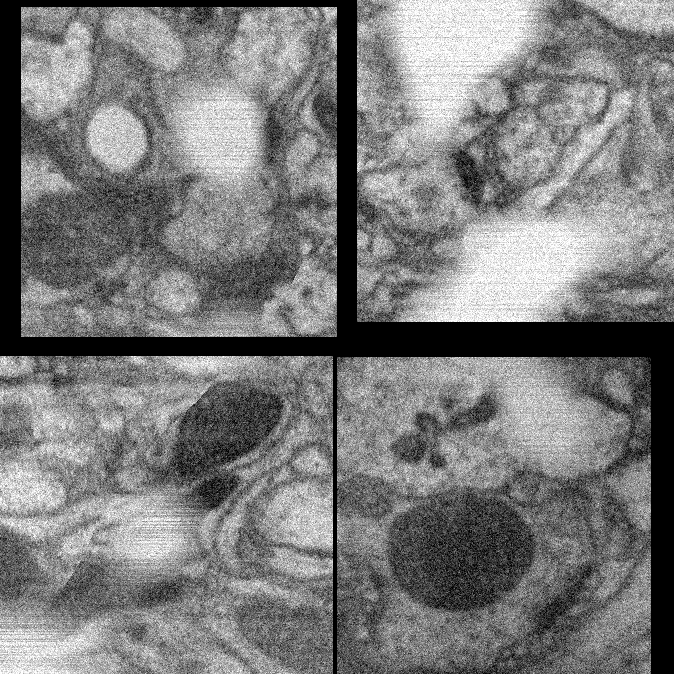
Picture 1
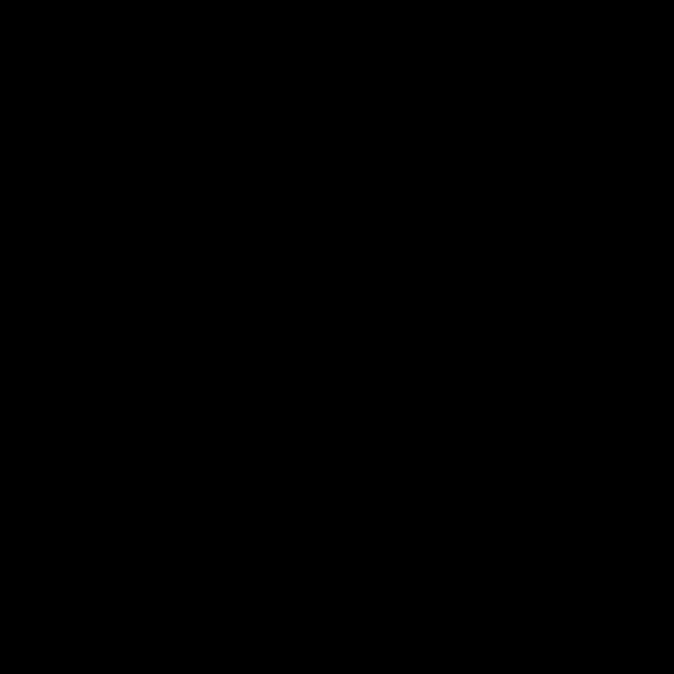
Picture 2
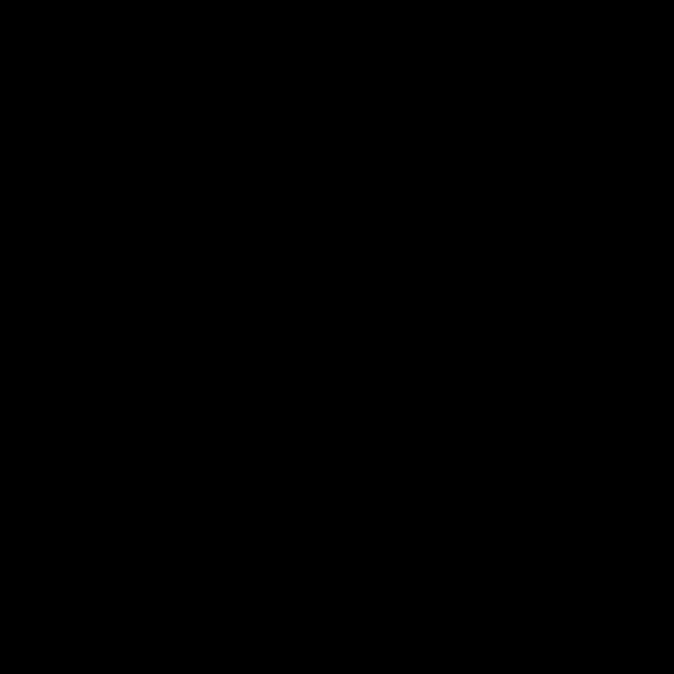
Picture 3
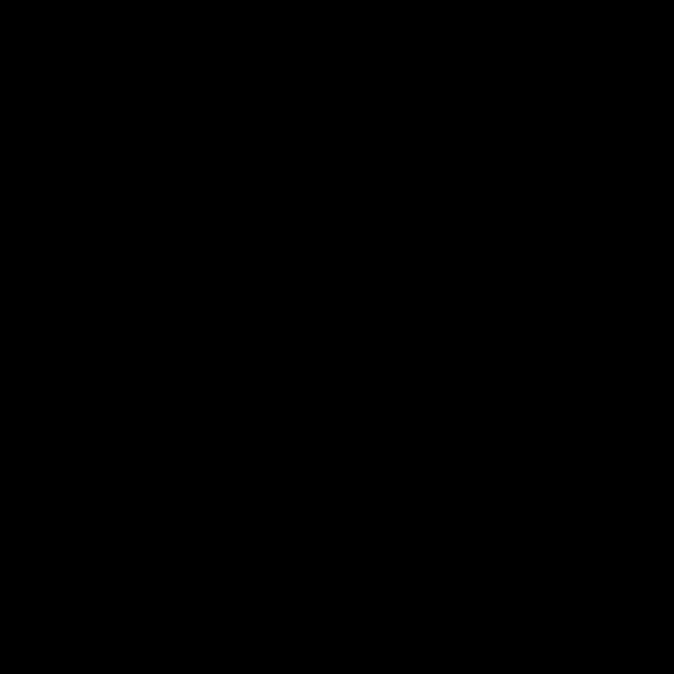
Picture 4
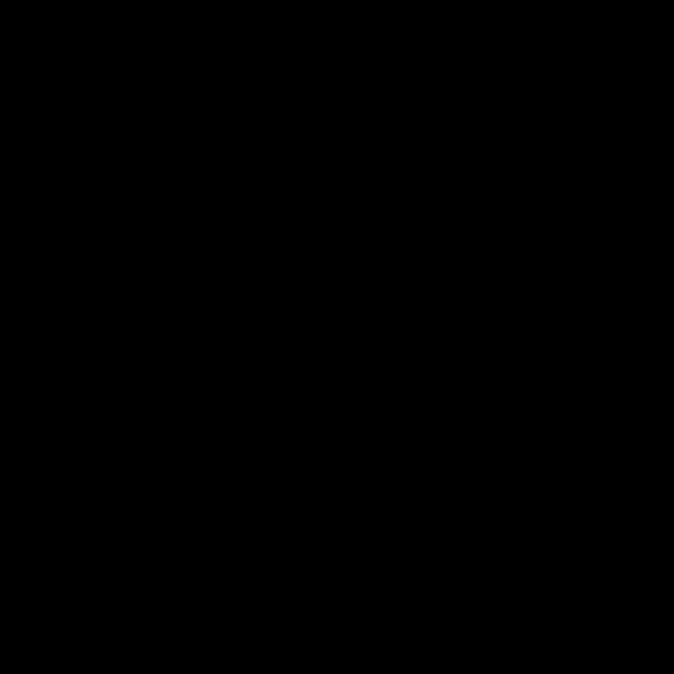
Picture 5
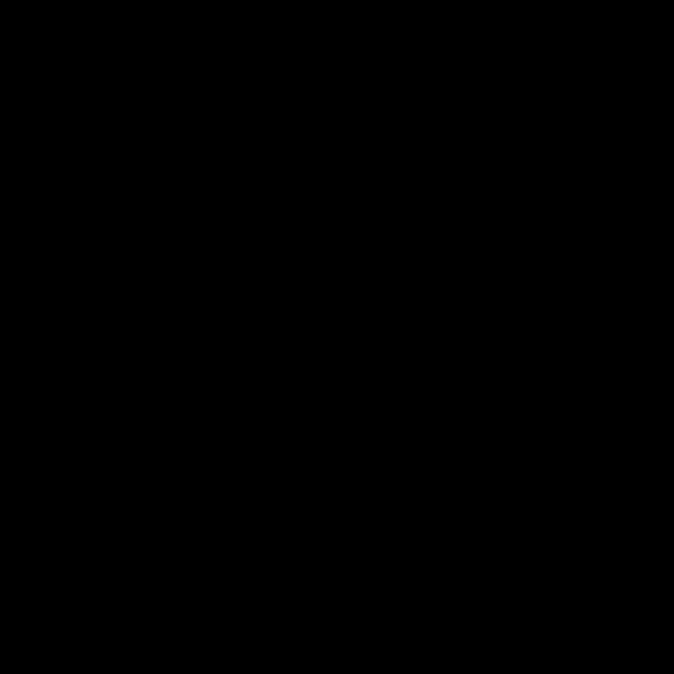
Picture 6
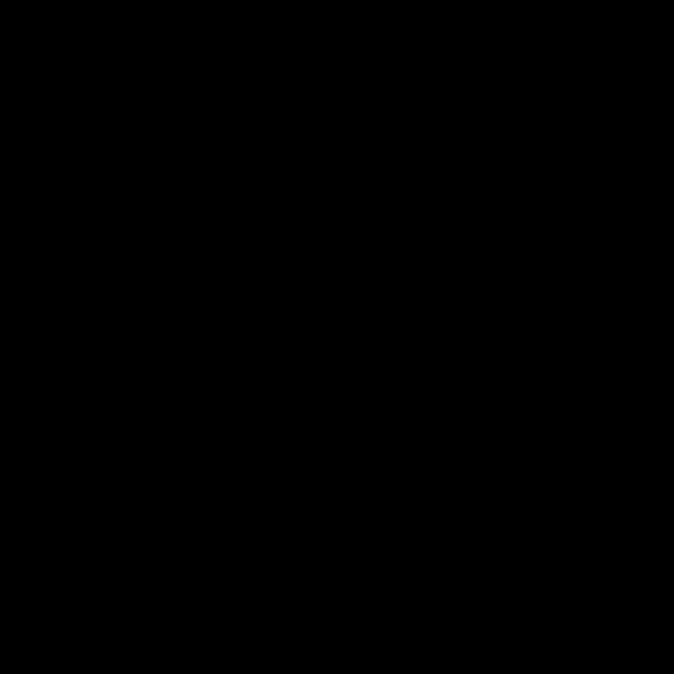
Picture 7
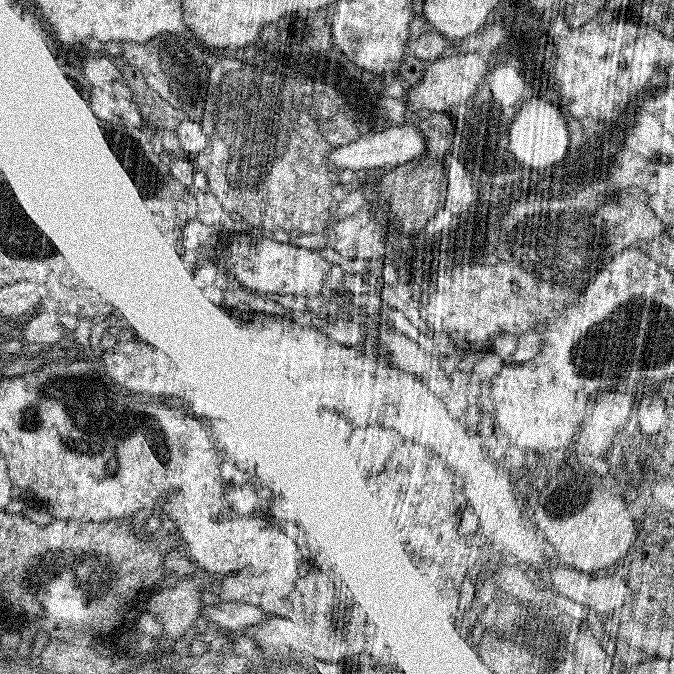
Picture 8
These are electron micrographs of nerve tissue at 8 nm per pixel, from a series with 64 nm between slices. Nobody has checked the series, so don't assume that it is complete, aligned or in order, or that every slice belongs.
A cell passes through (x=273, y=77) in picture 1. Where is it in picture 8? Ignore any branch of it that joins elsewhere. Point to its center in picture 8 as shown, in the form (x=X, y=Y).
(x=372, y=24)

